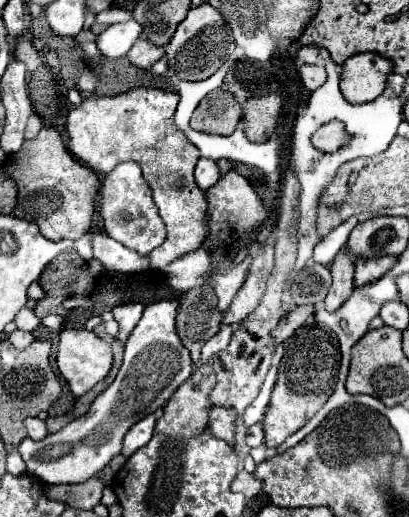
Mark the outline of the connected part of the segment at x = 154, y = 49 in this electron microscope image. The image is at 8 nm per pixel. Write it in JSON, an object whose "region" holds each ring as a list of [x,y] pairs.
{"region":[[[140,36],[140,38],[134,42],[134,46],[130,48],[130,52],[128,52],[126,56],[128,56],[128,60],[130,60],[134,66],[148,70],[148,68],[152,68],[154,62],[158,62],[158,60],[162,58],[162,54],[164,54],[164,48],[162,48],[162,46],[156,46],[156,44],[152,44],[146,36]]]}

